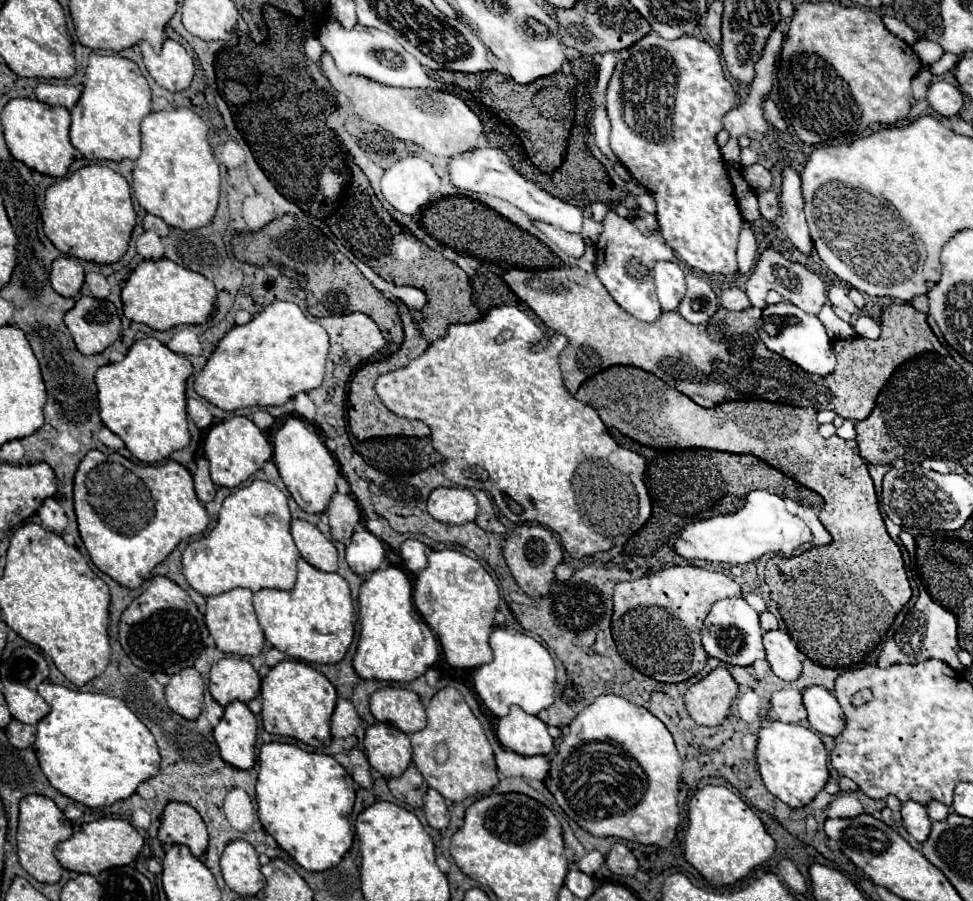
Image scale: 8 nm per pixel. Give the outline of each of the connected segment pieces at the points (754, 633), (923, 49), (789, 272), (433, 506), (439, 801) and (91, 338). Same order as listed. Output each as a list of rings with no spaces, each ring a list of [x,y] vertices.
[[[725,598],[715,602],[707,612],[701,628],[701,644],[713,658],[719,658],[727,664],[749,666],[757,658],[765,658],[761,634],[763,630],[759,626],[759,614],[743,598]]]
[[[919,40],[919,42],[915,42],[915,44],[913,44],[913,50],[915,50],[915,54],[917,54],[923,64],[933,64],[933,62],[937,62],[937,60],[941,58],[941,54],[943,54],[943,48],[941,48],[939,44],[931,42],[931,40],[925,40],[925,42]]]
[[[771,244],[763,248],[763,252],[761,252],[761,256],[759,256],[759,260],[757,260],[757,266],[755,266],[755,270],[753,270],[753,274],[749,276],[747,286],[745,286],[745,292],[747,292],[749,300],[751,300],[751,304],[753,304],[755,308],[761,308],[761,310],[765,308],[765,296],[767,296],[769,290],[779,292],[785,300],[789,300],[791,304],[799,306],[801,310],[805,310],[805,312],[809,312],[809,314],[819,314],[821,306],[827,302],[827,288],[825,288],[825,284],[821,282],[821,278],[819,278],[813,270],[809,270],[807,266],[797,264],[797,262],[793,262],[793,260],[787,260],[787,258],[785,258],[779,250],[775,250]]]
[[[435,488],[427,498],[427,512],[449,526],[465,524],[477,516],[477,498],[469,488]]]
[[[429,790],[425,794],[423,802],[425,802],[423,812],[425,812],[425,818],[427,818],[429,826],[435,828],[435,830],[447,828],[447,824],[449,824],[449,810],[447,810],[445,798],[437,790]]]
[[[83,296],[65,314],[65,324],[81,354],[91,356],[103,352],[119,338],[121,320],[117,308],[109,300]]]

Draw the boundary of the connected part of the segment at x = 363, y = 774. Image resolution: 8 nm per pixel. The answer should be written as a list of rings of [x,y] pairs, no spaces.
[[[351,750],[349,754],[340,753],[335,756],[335,759],[353,776],[353,780],[361,788],[365,788],[365,790],[373,788],[371,766],[369,766],[369,762],[361,750]]]

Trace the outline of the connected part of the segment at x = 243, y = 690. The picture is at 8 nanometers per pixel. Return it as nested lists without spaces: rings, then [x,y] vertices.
[[[221,658],[209,676],[209,692],[221,704],[227,706],[235,700],[247,704],[251,702],[261,688],[261,680],[257,680],[257,672],[249,664],[249,660],[241,658]]]

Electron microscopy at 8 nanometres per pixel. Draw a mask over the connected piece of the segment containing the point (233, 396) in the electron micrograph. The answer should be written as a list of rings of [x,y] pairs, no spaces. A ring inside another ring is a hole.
[[[273,302],[249,324],[233,326],[217,344],[195,380],[195,392],[221,410],[247,406],[283,406],[299,392],[321,386],[325,376],[329,338],[293,302]]]

